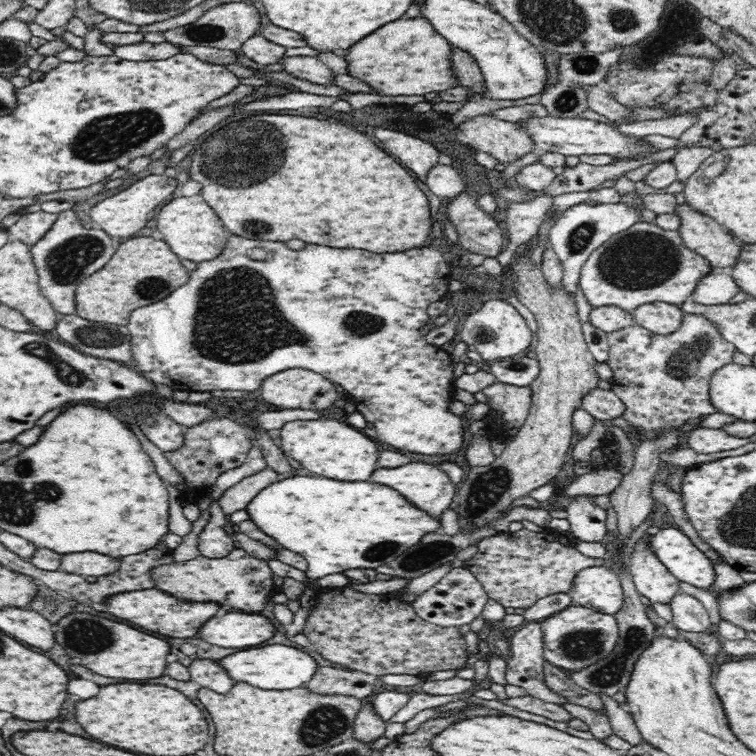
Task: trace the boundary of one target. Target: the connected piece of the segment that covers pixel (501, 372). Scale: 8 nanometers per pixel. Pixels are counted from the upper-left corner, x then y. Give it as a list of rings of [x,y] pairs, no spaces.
[[[526,354],[492,361],[489,365],[490,372],[499,382],[522,388],[529,387],[540,372],[538,361],[527,357]]]

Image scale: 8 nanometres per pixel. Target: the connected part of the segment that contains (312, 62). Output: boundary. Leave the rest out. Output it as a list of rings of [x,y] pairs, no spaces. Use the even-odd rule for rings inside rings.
[[[307,53],[302,56],[284,57],[282,68],[286,72],[314,84],[332,85],[336,76],[320,61],[318,56],[309,56]]]

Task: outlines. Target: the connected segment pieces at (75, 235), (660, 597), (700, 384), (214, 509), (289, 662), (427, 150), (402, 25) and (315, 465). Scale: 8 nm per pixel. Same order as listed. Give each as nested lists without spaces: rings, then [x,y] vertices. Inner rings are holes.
[[[73,209],[64,210],[57,215],[58,218],[48,231],[48,234],[38,244],[31,246],[30,250],[37,268],[37,273],[39,274],[39,289],[51,302],[54,310],[61,316],[74,314],[74,296],[77,286],[85,278],[104,268],[121,244],[118,239],[111,238],[107,232],[104,232],[100,228],[95,226],[92,228],[83,227],[79,223],[77,214]]]
[[[645,535],[635,547],[629,559],[629,571],[636,591],[646,597],[650,604],[668,604],[679,592],[679,584],[671,579],[668,569],[658,557],[648,549],[648,535]]]
[[[685,314],[684,320],[681,325],[678,326],[678,330],[675,330],[672,334],[654,334],[648,329],[640,327],[640,325],[627,326],[626,328],[617,330],[616,332],[608,333],[606,336],[608,339],[608,358],[607,364],[612,370],[613,377],[611,383],[611,390],[616,394],[616,396],[624,403],[624,412],[622,416],[628,420],[632,426],[636,428],[642,428],[645,433],[651,433],[649,436],[653,437],[656,432],[660,431],[666,426],[674,426],[675,428],[680,428],[684,422],[688,422],[690,418],[700,418],[700,416],[706,416],[714,412],[714,405],[710,403],[709,383],[713,372],[716,372],[720,367],[726,366],[732,363],[734,351],[736,347],[728,343],[719,333],[718,326],[709,321],[705,316],[701,314]]]
[[[216,500],[211,502],[209,509],[209,523],[199,534],[199,553],[206,558],[224,558],[235,549],[228,529],[228,517],[222,512]]]
[[[282,644],[240,649],[238,652],[221,658],[218,663],[226,671],[226,675],[232,679],[232,686],[236,683],[248,683],[254,688],[264,690],[300,688],[304,682],[308,682],[312,678],[312,674],[316,672],[317,668],[316,661],[302,648],[297,649],[292,646],[282,646]]]
[[[384,128],[376,130],[376,138],[384,144],[384,150],[388,154],[396,156],[398,162],[410,168],[420,180],[426,180],[430,170],[439,164],[440,152],[420,138]]]
[[[423,16],[389,22],[362,38],[345,55],[350,75],[364,80],[376,92],[386,96],[422,96],[428,92],[444,92],[458,86],[451,56],[453,47],[436,32]]]
[[[338,420],[292,421],[286,423],[278,431],[280,447],[286,456],[297,467],[309,470],[314,476],[334,478],[334,480],[342,480],[342,482],[366,482],[366,480],[370,480],[370,476],[372,476],[372,472],[376,468],[374,464],[378,460],[378,446],[370,438],[366,438],[362,432],[358,432],[356,428],[352,428],[352,426]]]

